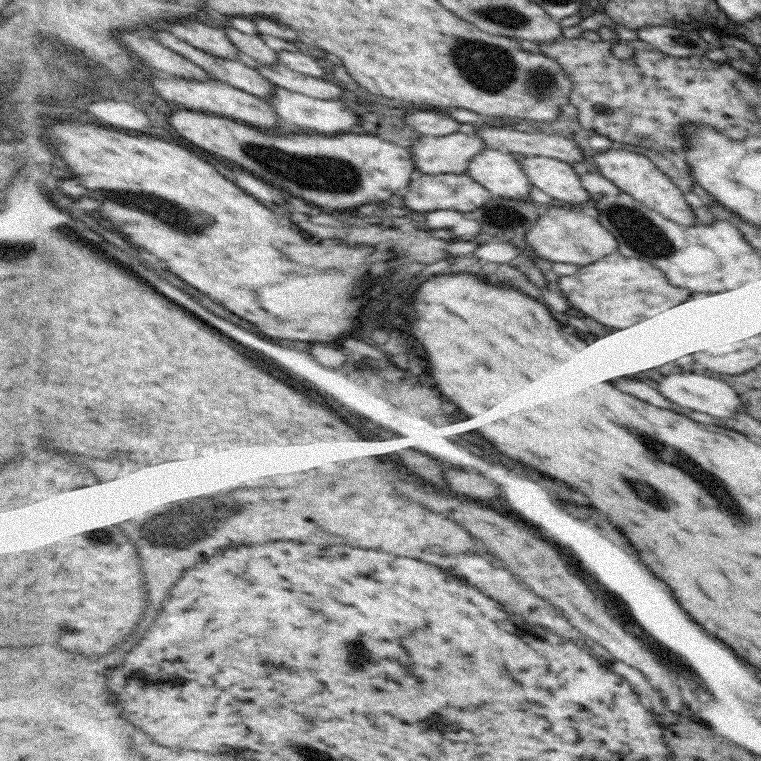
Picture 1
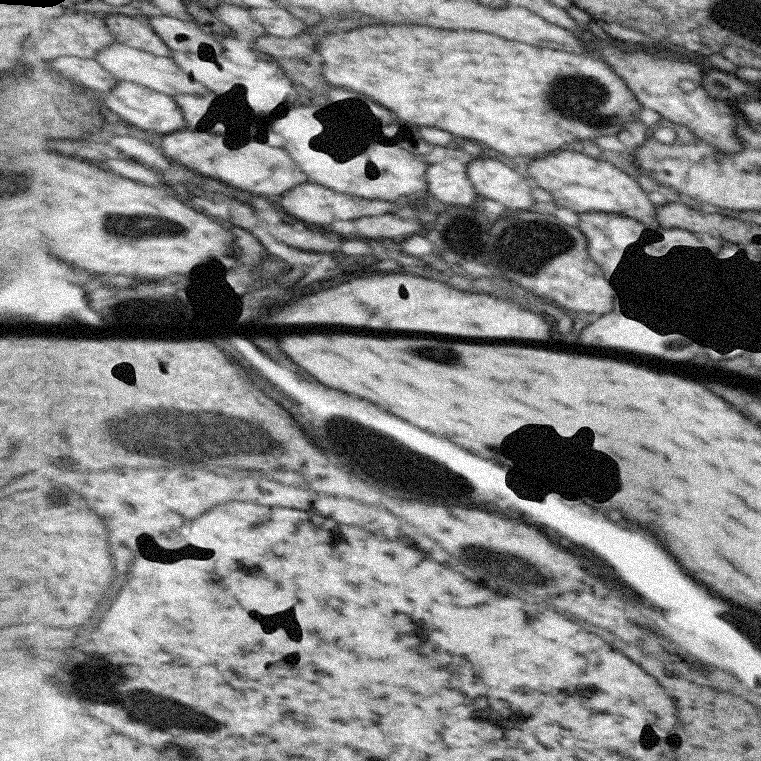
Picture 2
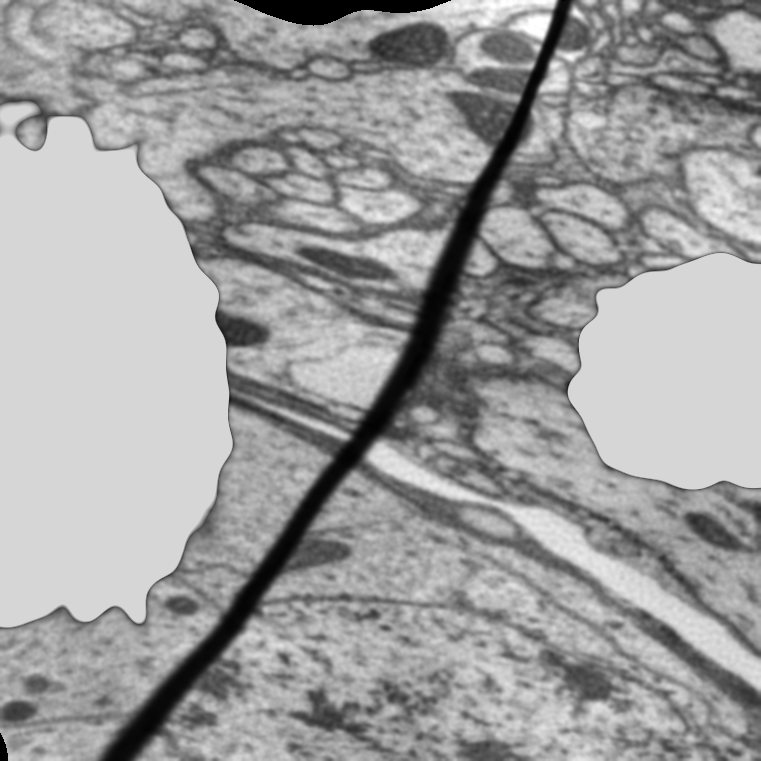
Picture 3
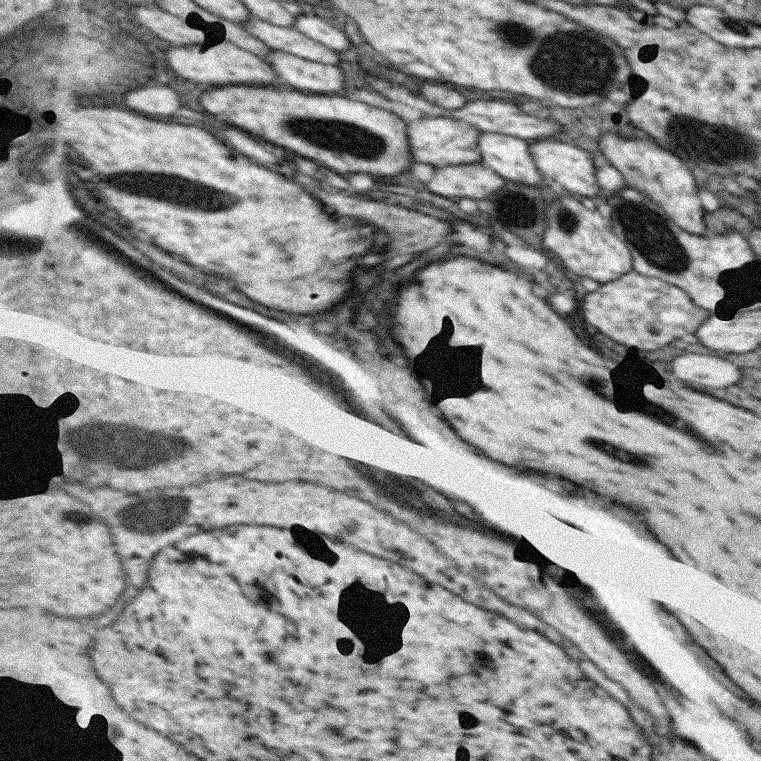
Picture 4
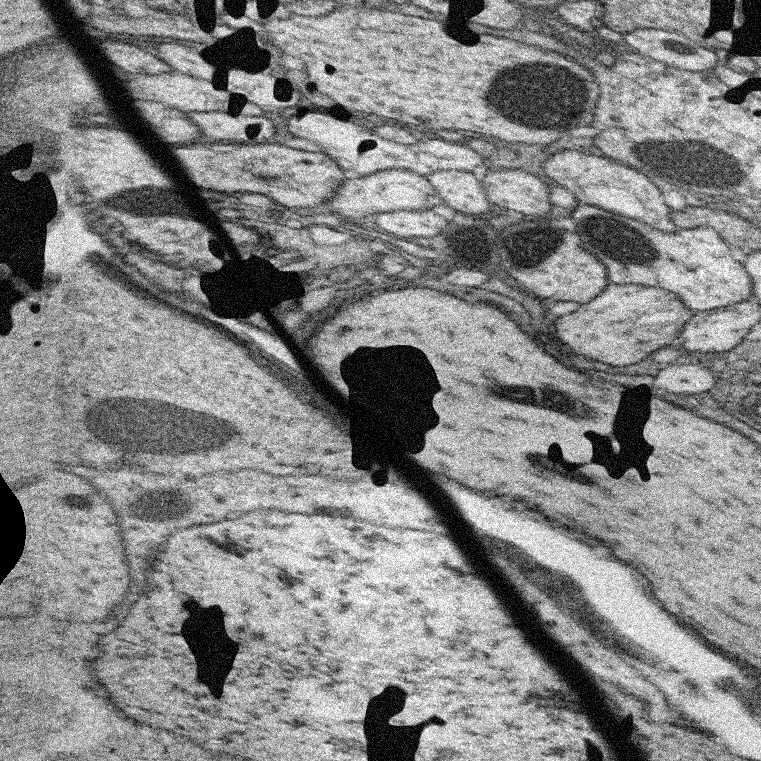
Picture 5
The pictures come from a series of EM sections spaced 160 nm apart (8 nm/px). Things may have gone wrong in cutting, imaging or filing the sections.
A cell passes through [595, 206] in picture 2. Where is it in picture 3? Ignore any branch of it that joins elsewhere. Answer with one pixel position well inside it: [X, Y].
[680, 237]

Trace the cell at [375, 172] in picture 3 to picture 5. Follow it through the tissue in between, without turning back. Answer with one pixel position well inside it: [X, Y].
[195, 95]

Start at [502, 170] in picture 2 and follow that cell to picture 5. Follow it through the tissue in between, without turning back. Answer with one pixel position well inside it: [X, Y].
[526, 193]

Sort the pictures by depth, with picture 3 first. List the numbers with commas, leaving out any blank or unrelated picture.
3, 1, 4, 5, 2

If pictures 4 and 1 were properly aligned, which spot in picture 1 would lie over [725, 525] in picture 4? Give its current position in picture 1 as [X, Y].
[709, 554]

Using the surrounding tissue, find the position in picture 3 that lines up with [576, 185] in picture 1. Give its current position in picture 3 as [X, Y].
[594, 241]

